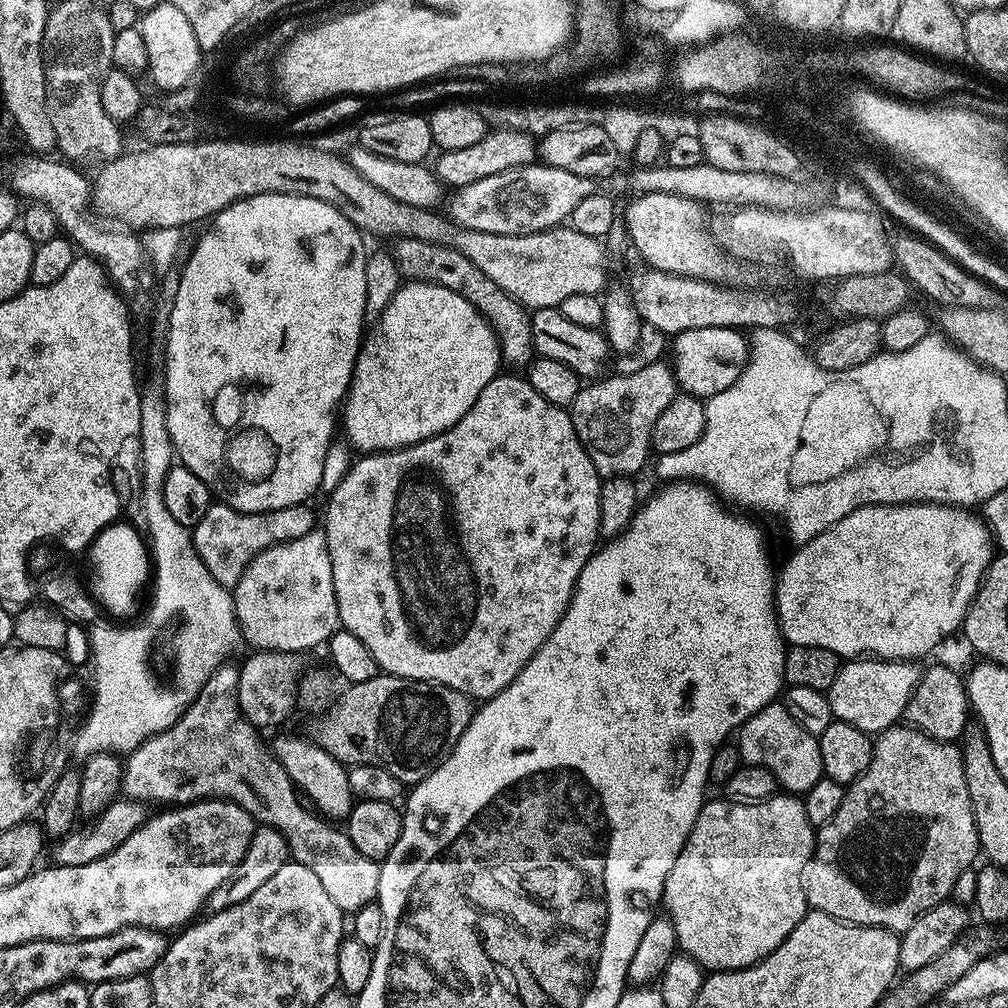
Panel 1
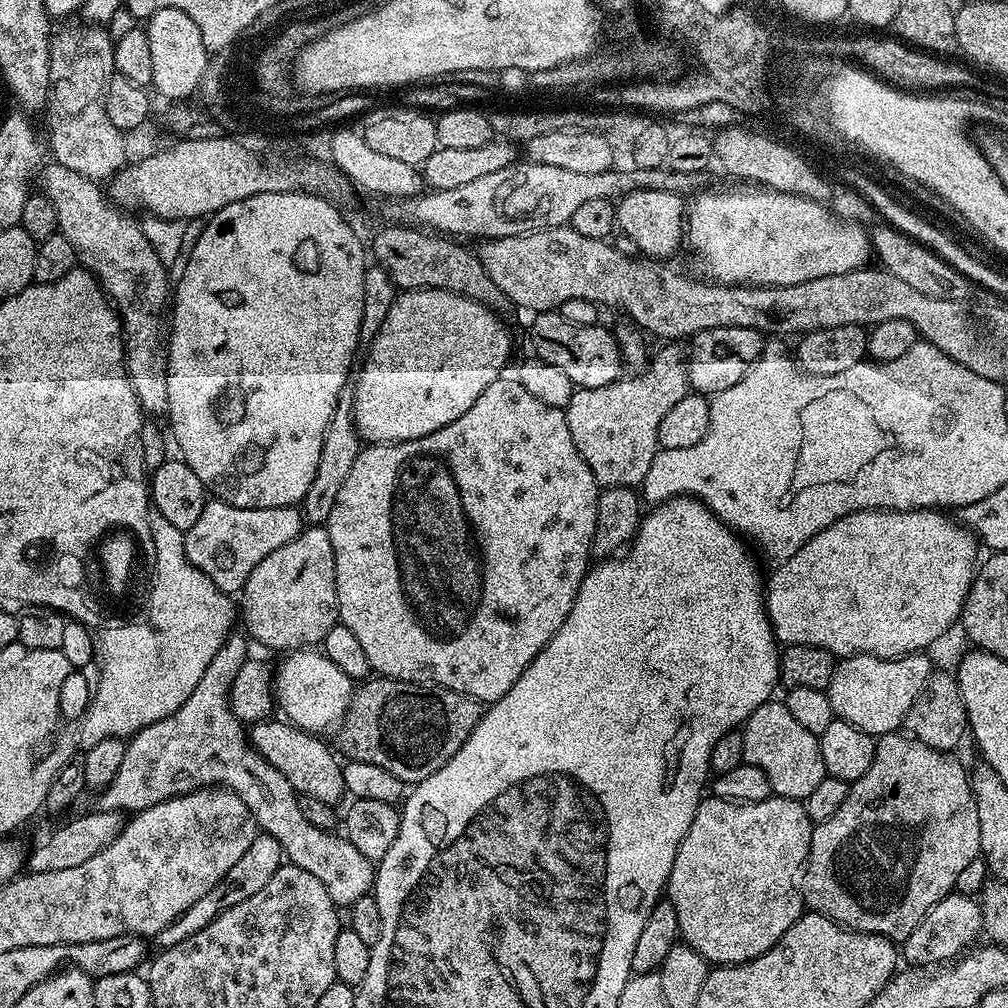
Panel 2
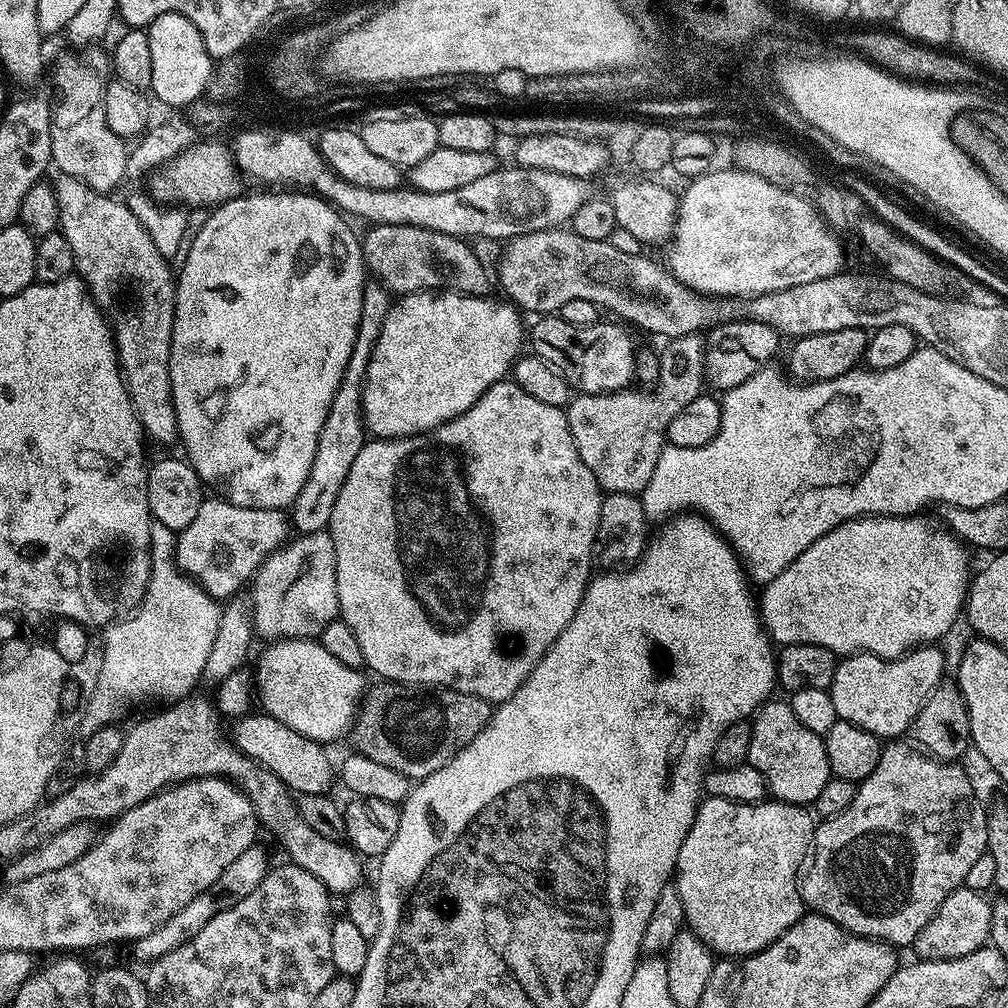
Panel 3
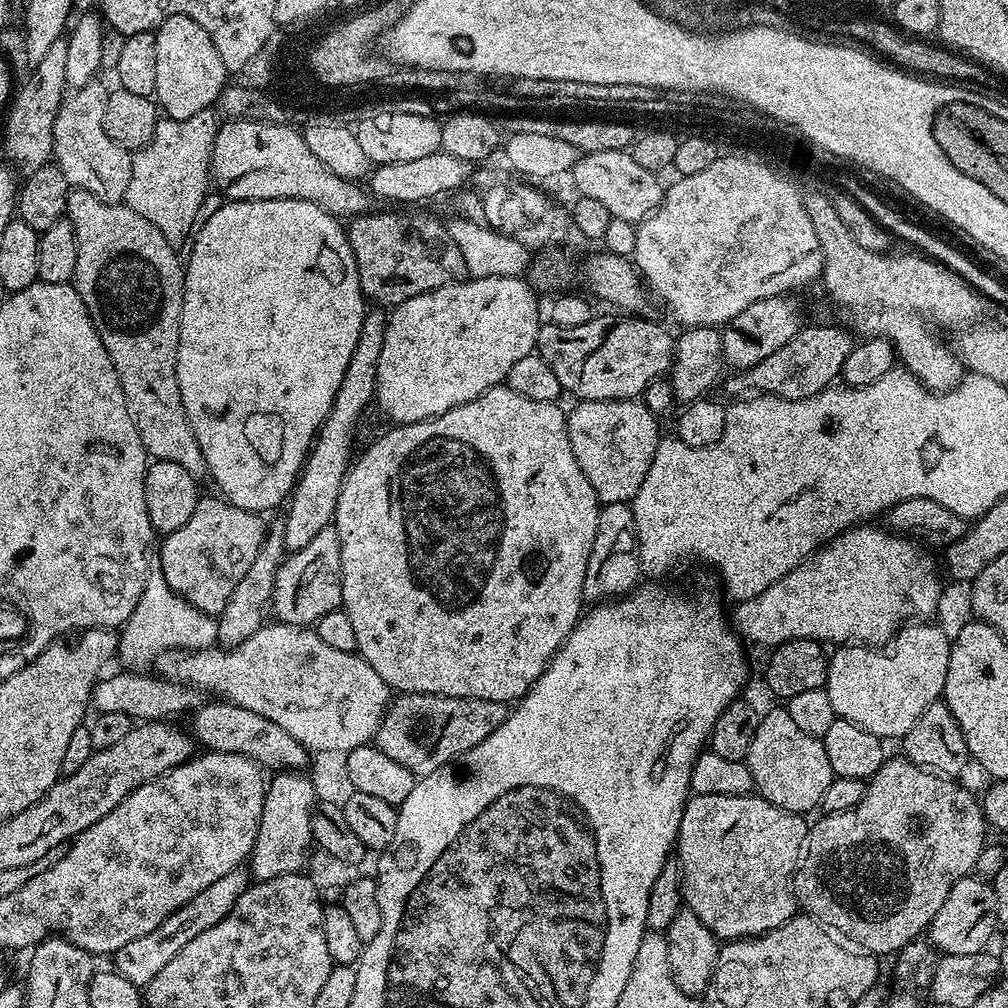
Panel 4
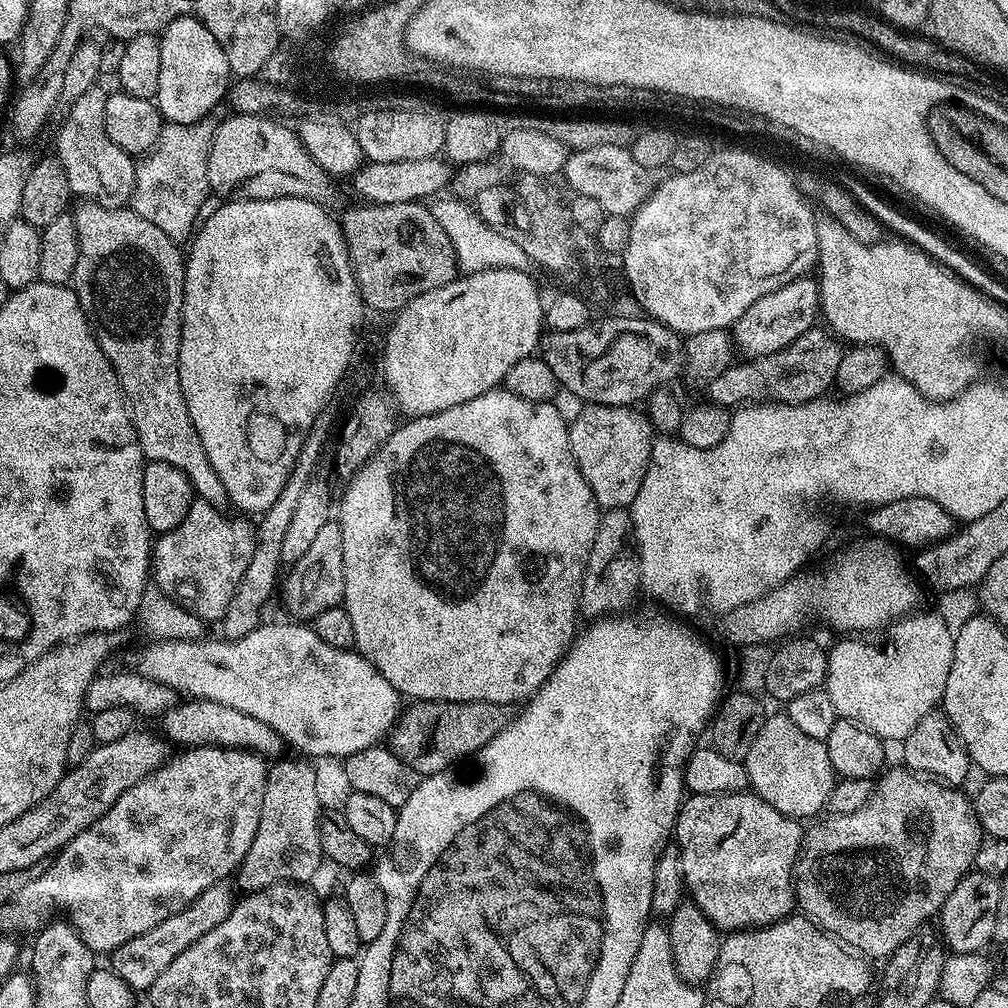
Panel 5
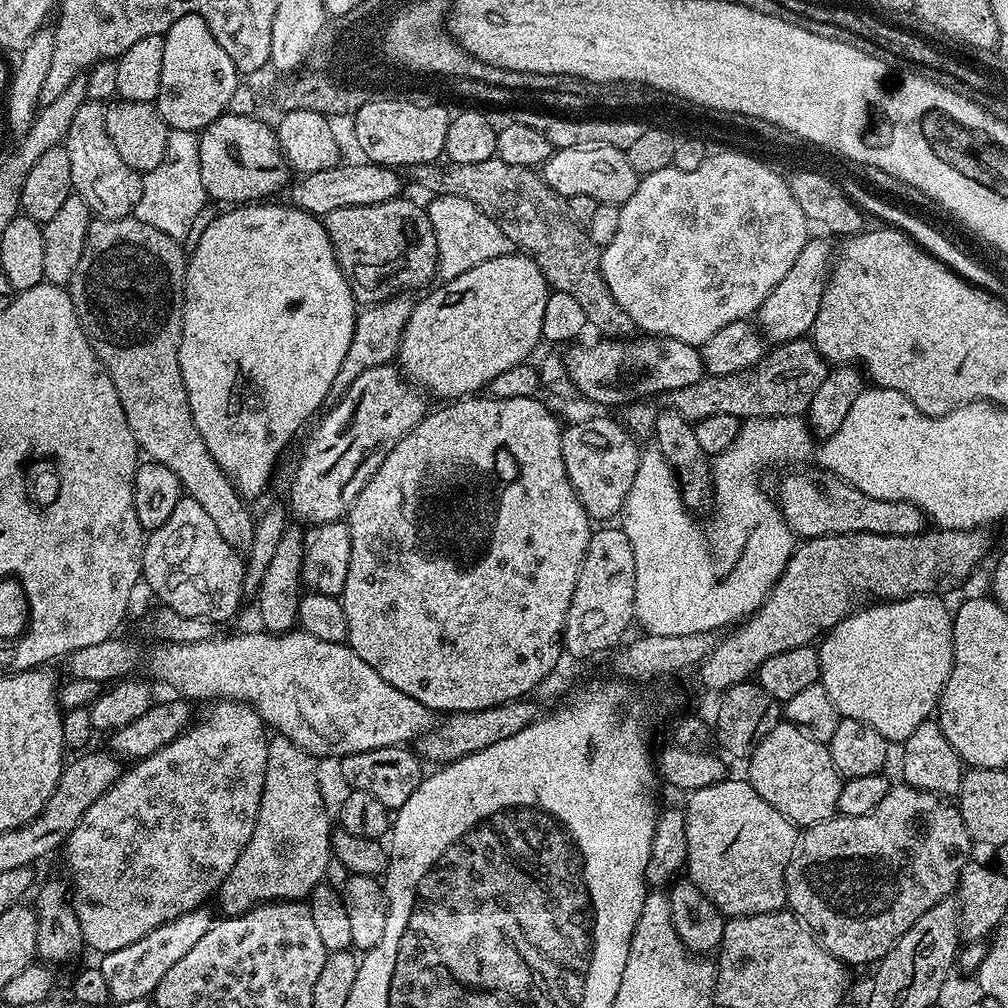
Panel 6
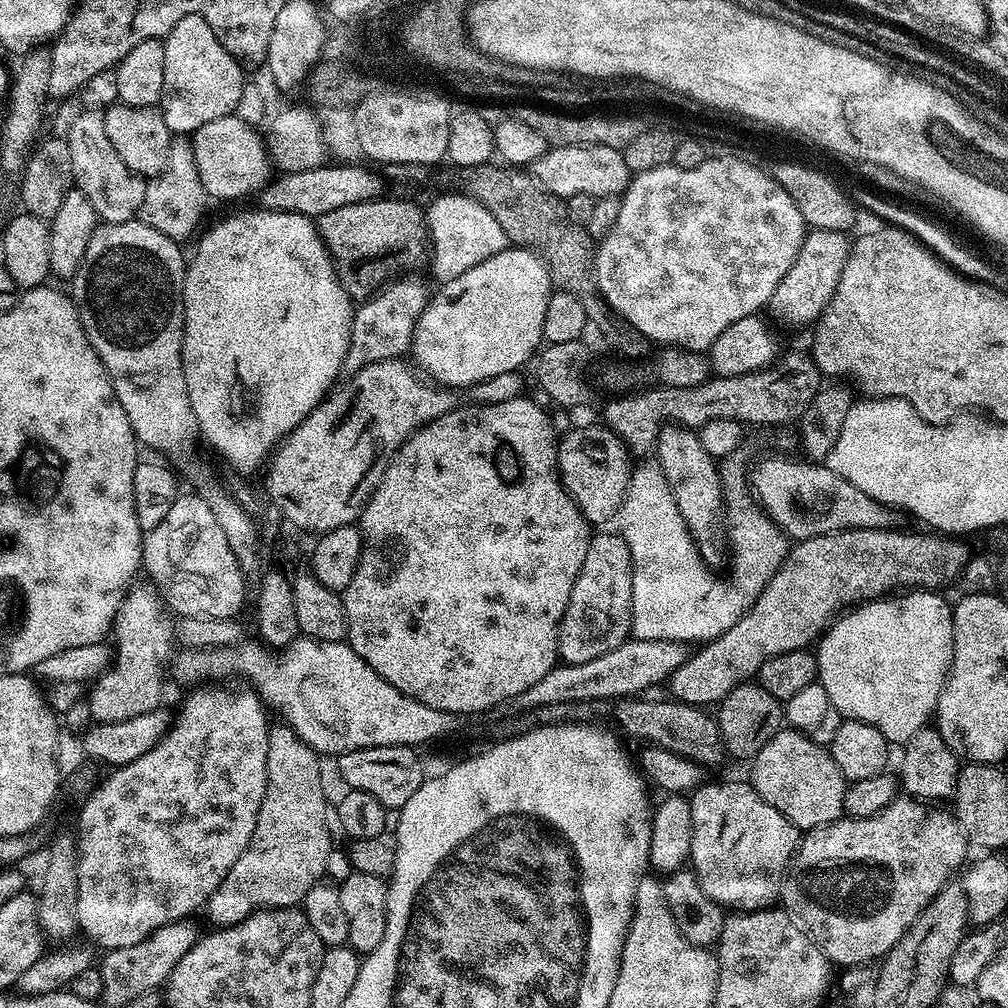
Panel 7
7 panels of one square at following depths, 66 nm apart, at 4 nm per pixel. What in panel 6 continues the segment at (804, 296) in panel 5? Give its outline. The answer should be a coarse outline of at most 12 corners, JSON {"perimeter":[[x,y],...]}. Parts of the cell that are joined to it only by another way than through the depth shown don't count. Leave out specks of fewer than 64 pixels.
{"perimeter":[[808,239],[768,291],[758,331],[779,346],[807,337],[832,274],[834,244]]}

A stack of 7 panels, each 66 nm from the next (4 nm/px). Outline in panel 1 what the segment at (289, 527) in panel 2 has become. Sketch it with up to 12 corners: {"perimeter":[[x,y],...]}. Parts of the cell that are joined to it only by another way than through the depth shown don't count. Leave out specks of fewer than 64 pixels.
{"perimeter":[[214,502],[191,529],[206,570],[235,589],[270,546],[317,531],[307,503],[239,512]]}

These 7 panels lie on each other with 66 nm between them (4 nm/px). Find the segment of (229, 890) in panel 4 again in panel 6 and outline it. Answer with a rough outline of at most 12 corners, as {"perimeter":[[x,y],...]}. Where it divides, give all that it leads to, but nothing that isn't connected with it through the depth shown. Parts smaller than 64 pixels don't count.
{"perimeter":[[211,907],[103,953],[109,997],[148,1000],[214,923]]}

